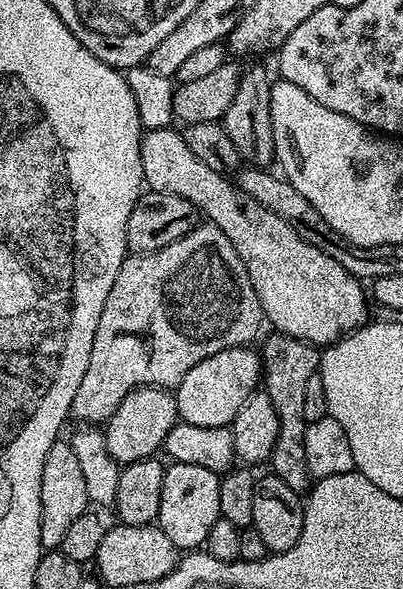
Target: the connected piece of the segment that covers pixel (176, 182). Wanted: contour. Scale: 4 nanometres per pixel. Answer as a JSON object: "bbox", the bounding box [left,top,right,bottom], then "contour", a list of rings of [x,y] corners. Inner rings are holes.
{"bbox":[140,126,370,346],"contour":[[[169,126],[162,129],[150,129],[143,133],[140,141],[140,157],[142,158],[142,174],[144,183],[151,191],[178,194],[186,198],[196,207],[197,213],[204,212],[209,221],[230,238],[234,250],[238,250],[238,258],[242,258],[242,266],[246,266],[246,274],[250,274],[250,286],[254,286],[254,294],[258,294],[260,308],[264,312],[264,320],[272,323],[277,333],[305,340],[307,344],[327,346],[337,340],[357,332],[369,323],[368,304],[370,296],[365,285],[346,270],[346,266],[338,266],[330,254],[322,254],[318,246],[310,246],[291,226],[286,226],[278,214],[266,210],[266,206],[258,206],[250,194],[246,194],[225,173],[211,169],[205,162],[200,162],[193,151],[186,146],[181,133]]]}

